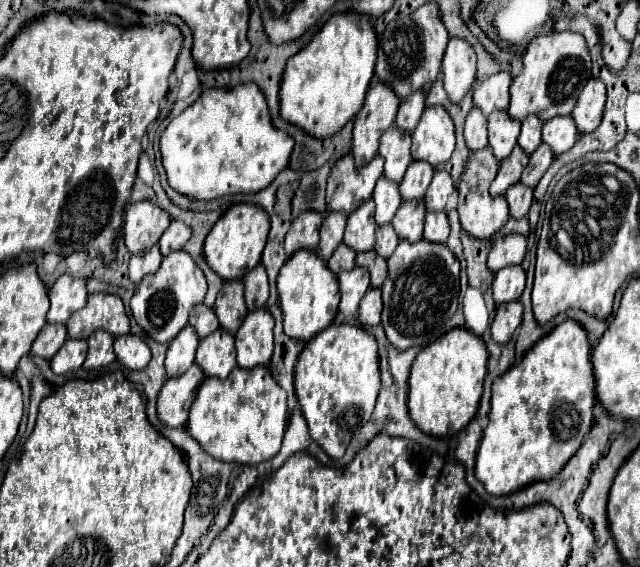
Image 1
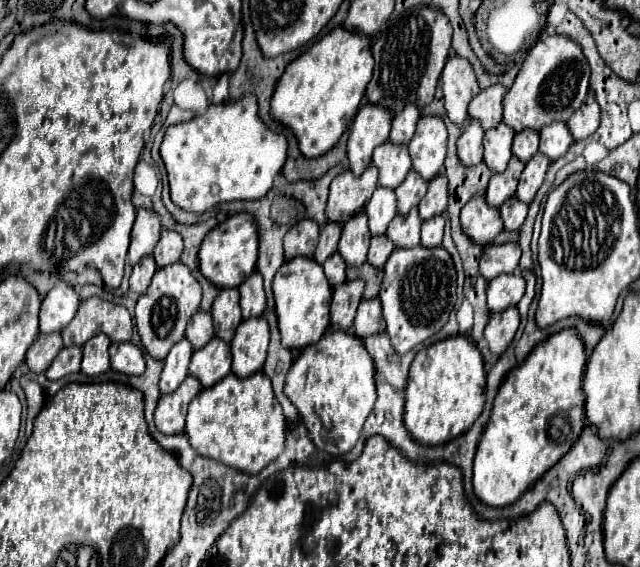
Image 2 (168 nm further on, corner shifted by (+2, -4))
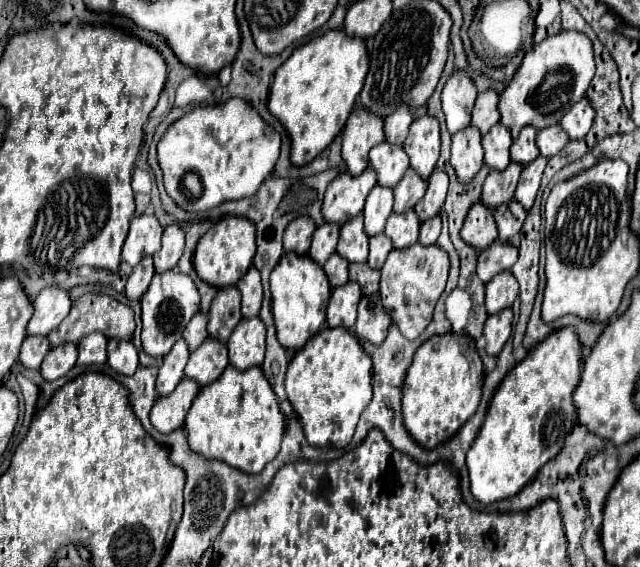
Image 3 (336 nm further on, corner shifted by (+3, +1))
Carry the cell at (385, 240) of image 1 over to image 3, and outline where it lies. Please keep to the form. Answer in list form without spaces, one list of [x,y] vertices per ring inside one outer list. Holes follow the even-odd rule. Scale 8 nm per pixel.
[[[382,233],[370,237],[370,255],[368,255],[368,265],[374,269],[380,269],[382,263],[386,261],[386,255],[392,251],[392,241]]]

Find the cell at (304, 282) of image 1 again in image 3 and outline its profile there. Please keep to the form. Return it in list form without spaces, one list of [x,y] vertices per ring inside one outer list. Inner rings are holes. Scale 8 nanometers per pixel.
[[[284,253],[278,261],[278,267],[274,267],[274,271],[270,273],[270,291],[278,341],[286,349],[304,347],[306,341],[314,337],[326,321],[326,307],[332,289],[322,267],[318,267],[318,263],[314,263],[314,259],[310,259],[308,255]]]

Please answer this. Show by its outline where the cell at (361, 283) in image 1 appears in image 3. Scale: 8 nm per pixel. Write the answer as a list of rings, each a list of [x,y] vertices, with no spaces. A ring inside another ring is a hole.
[[[348,281],[346,285],[332,289],[332,297],[328,305],[328,325],[350,329],[356,323],[356,309],[360,297],[362,291],[354,281]]]

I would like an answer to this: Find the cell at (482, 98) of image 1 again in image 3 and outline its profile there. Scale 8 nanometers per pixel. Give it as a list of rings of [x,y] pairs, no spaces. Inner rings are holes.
[[[484,91],[482,95],[476,97],[474,111],[472,111],[472,125],[478,127],[482,135],[486,135],[490,131],[490,127],[500,121],[500,113],[498,113],[496,105],[498,105],[496,91]]]

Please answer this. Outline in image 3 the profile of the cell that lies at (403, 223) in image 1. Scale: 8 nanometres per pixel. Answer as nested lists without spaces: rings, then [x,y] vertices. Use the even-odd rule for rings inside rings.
[[[410,209],[406,213],[392,213],[386,221],[386,235],[392,239],[396,249],[410,247],[418,241],[418,229],[420,229],[420,219],[418,215]]]

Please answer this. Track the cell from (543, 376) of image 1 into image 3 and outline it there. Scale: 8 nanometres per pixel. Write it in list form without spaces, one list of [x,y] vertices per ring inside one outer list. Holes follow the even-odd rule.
[[[562,327],[530,349],[496,389],[486,421],[466,457],[470,491],[480,503],[514,497],[564,447],[564,439],[576,423],[572,393],[580,383],[580,349],[574,327]]]

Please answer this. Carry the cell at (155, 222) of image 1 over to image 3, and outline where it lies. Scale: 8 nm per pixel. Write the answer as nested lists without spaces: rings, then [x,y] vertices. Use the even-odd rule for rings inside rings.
[[[136,215],[130,221],[130,233],[124,241],[122,249],[122,259],[136,267],[142,257],[152,255],[154,251],[160,249],[160,237],[162,237],[162,225],[154,215]]]

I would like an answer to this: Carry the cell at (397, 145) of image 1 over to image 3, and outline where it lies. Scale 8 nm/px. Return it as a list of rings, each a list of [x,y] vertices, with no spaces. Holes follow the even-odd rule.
[[[384,141],[370,149],[370,167],[378,173],[378,183],[382,187],[396,187],[408,169],[408,155],[404,147]]]

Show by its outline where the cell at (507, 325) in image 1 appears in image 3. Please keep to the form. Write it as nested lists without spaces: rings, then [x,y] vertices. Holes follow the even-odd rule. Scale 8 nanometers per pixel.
[[[512,309],[500,311],[498,315],[490,315],[486,319],[484,337],[486,337],[486,351],[490,355],[498,355],[510,335],[512,335]]]

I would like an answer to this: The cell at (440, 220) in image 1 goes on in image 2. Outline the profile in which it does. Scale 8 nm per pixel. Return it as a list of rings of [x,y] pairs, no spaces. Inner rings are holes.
[[[435,216],[431,220],[425,220],[423,226],[421,226],[421,246],[425,246],[425,248],[441,246],[443,228],[445,228],[445,218],[443,216]]]

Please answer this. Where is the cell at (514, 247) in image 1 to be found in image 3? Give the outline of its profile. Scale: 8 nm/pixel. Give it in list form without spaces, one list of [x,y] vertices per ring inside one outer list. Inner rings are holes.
[[[494,241],[492,247],[482,249],[478,255],[478,277],[488,283],[496,273],[508,271],[518,259],[518,247]]]

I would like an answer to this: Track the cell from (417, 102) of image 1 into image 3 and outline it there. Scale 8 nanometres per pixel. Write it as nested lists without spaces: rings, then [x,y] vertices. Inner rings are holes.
[[[398,107],[392,115],[388,115],[384,119],[384,133],[386,133],[386,141],[394,143],[394,145],[402,145],[408,129],[414,121],[414,115],[410,111],[410,107]]]

